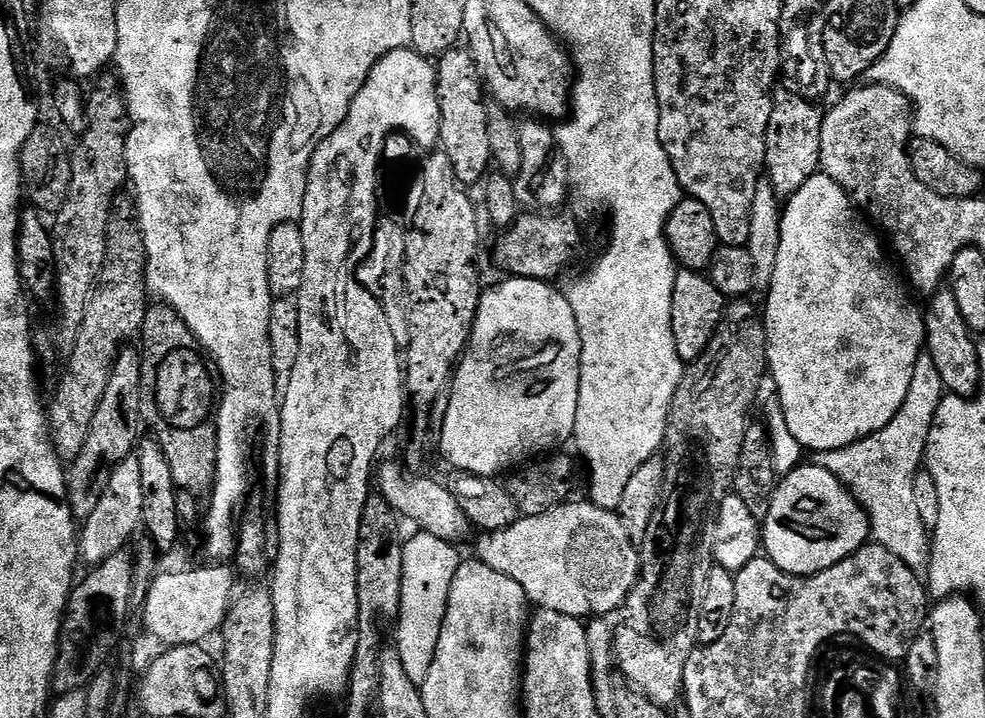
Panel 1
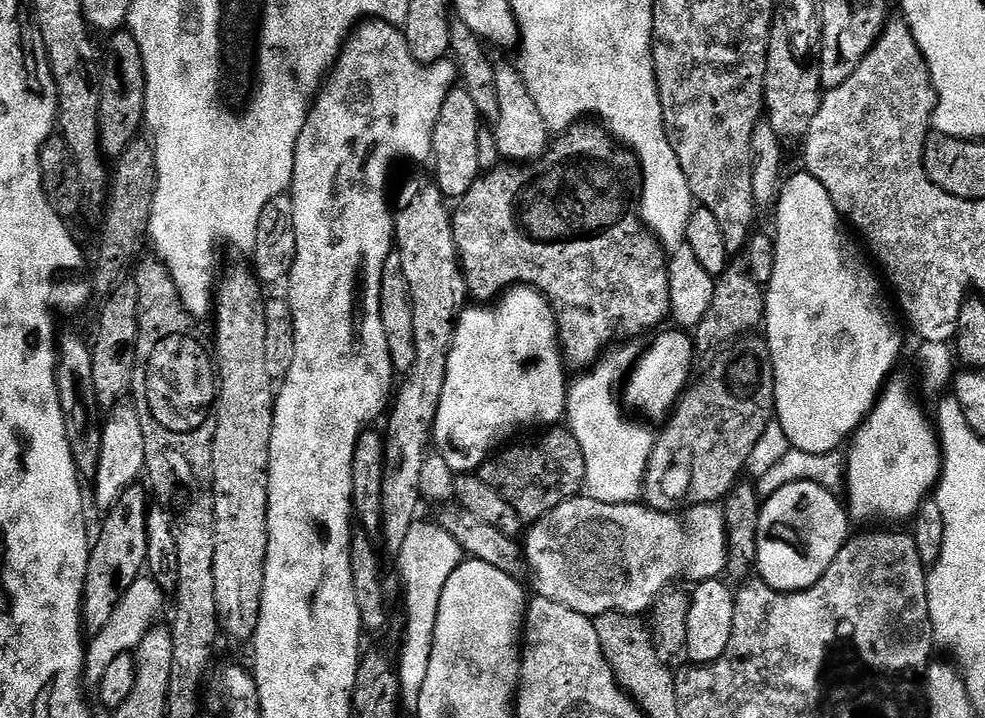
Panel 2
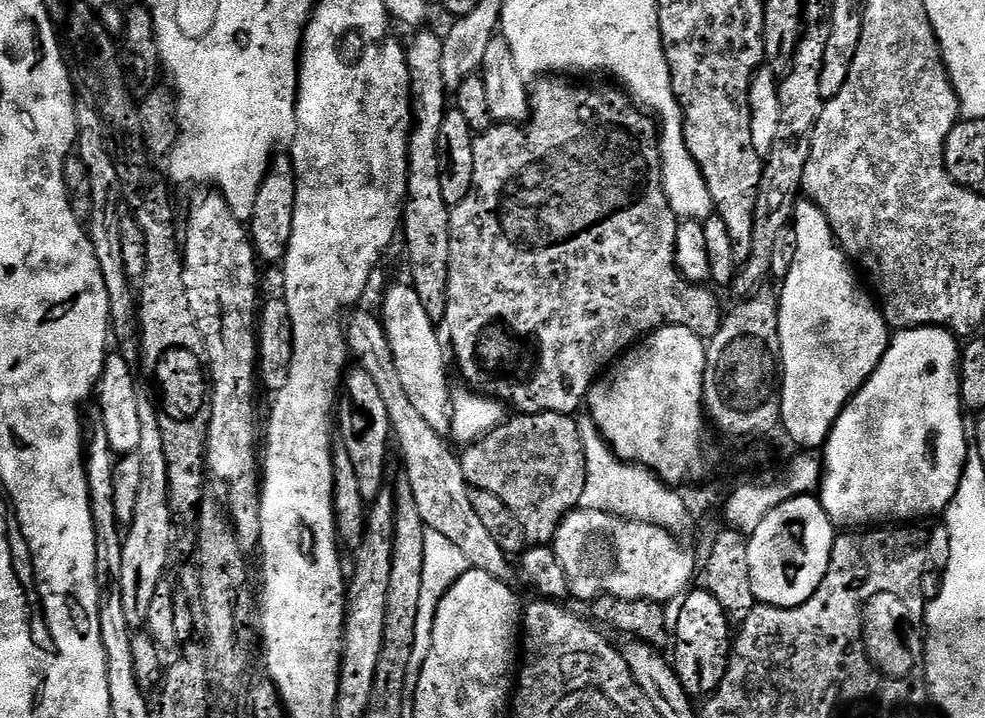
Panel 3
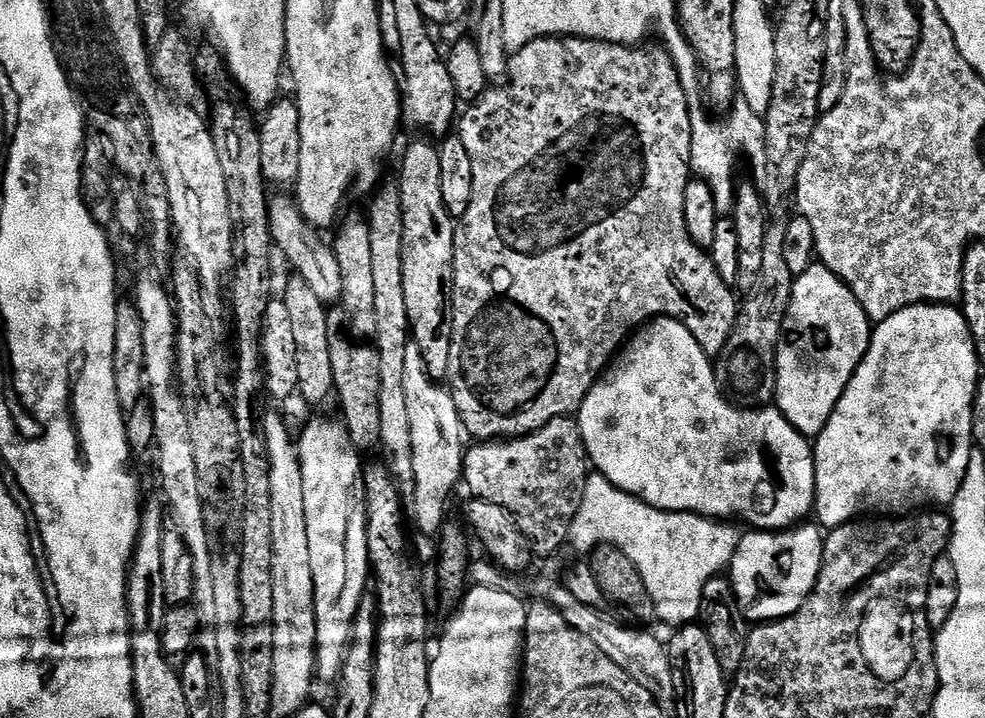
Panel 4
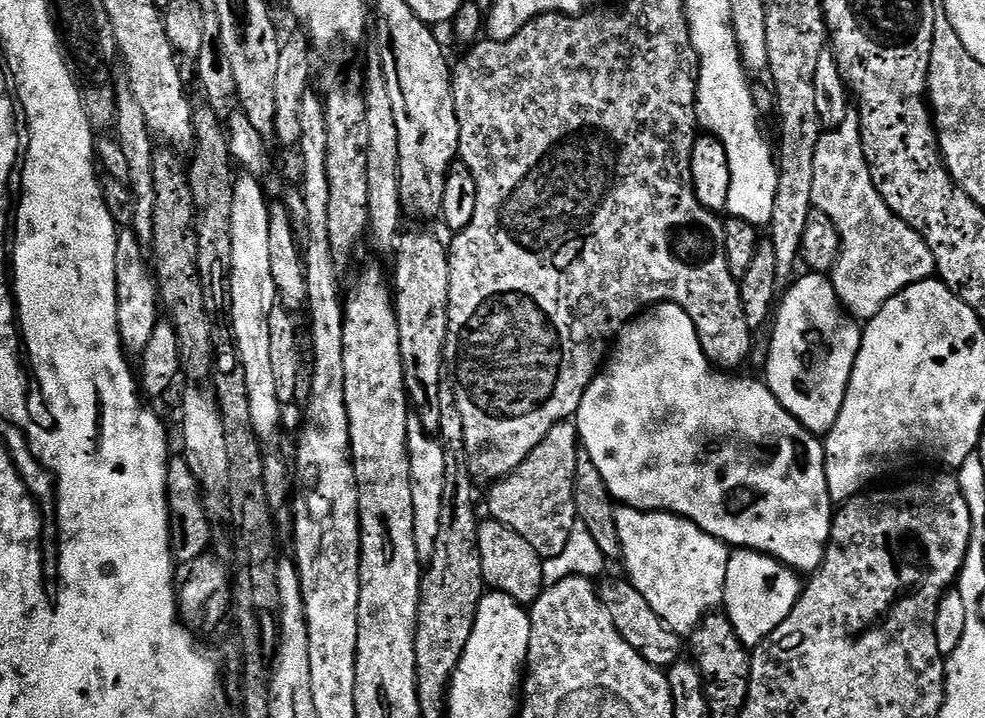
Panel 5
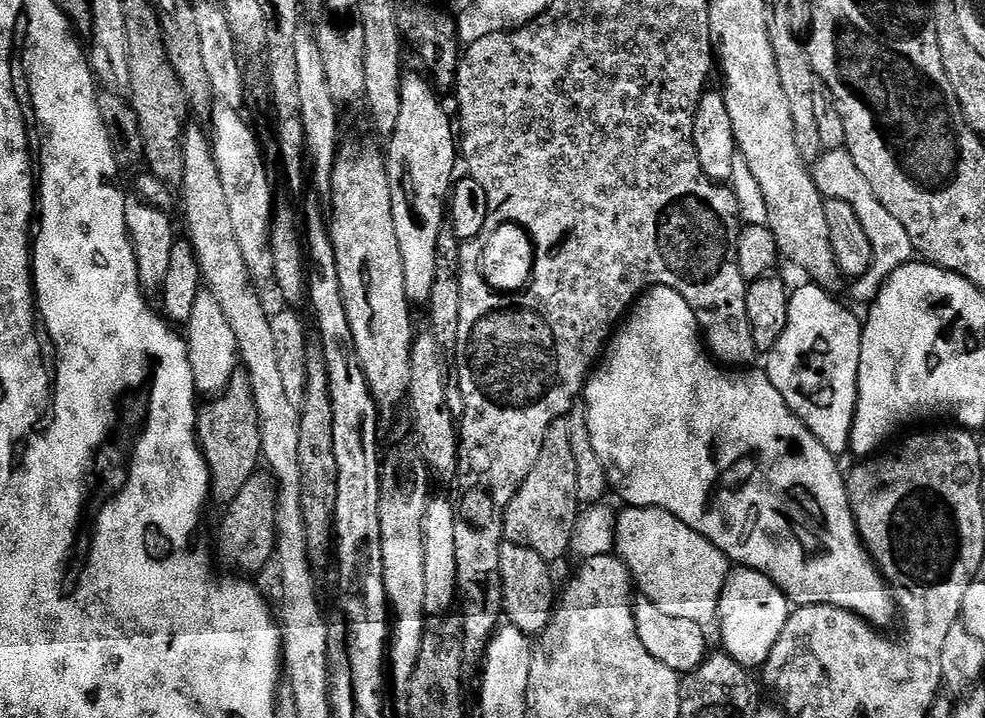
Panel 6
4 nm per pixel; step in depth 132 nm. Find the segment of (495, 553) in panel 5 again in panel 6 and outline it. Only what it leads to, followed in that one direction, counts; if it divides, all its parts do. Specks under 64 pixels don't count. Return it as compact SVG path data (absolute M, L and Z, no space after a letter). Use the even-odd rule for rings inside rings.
M503 543L500 546L498 572L502 582L502 598L504 599L503 615L507 623L522 630L529 638L539 637L544 627L550 623L554 611L554 601L558 596L558 588L552 585L552 572L549 561L544 560L534 550L526 550L526 546Z

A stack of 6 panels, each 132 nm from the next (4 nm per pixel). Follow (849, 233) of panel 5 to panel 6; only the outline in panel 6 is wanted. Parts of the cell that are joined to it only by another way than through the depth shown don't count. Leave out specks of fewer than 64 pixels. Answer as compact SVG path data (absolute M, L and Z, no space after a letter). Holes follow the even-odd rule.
M844 148L825 151L816 161L811 173L818 190L825 198L841 200L854 206L854 214L858 214L858 222L862 222L862 230L866 230L866 238L870 238L872 247L870 266L866 274L855 277L851 284L853 298L858 303L864 304L863 306L871 305L885 280L890 278L890 274L894 274L894 270L898 270L903 264L913 263L914 249L910 242L910 234L906 234L906 226L902 226L902 222L898 222L898 218L894 218L894 214L890 214L890 210L886 210L882 202L878 202L878 198L874 198L874 190L870 190L870 182L866 182L866 178L858 174L850 154Z

